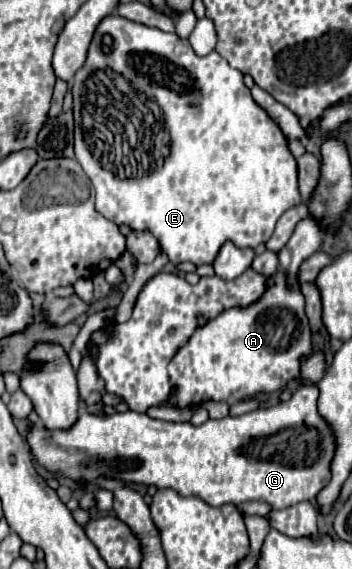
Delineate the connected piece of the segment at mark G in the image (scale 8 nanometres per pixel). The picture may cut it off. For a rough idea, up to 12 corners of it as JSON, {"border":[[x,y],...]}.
{"border":[[319,387],[239,417],[31,425],[57,479],[285,509],[331,481]]}

